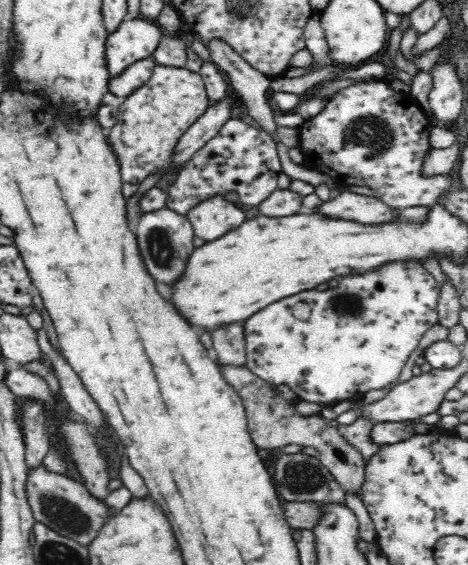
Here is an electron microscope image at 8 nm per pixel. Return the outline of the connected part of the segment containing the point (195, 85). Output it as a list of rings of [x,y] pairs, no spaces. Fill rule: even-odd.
[[[156,64],[149,81],[145,83],[145,87],[137,89],[133,95],[125,98],[124,103],[120,105],[119,123],[107,131],[107,133],[111,133],[111,135],[107,135],[107,138],[111,139],[111,145],[115,147],[115,153],[119,155],[123,181],[131,183],[131,185],[140,185],[151,175],[162,176],[168,172],[178,170],[179,165],[171,167],[175,147],[177,147],[179,139],[185,135],[186,131],[189,131],[189,127],[206,112],[209,106],[207,88],[201,74],[194,73],[187,68]]]

